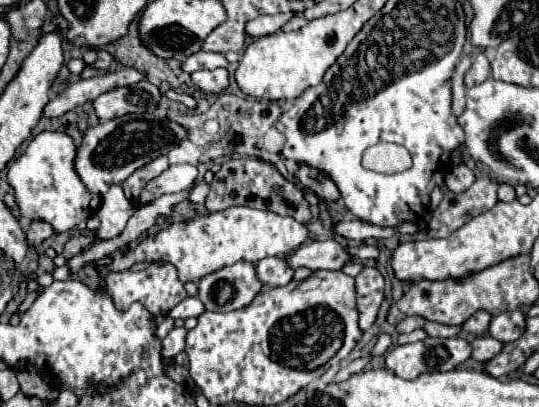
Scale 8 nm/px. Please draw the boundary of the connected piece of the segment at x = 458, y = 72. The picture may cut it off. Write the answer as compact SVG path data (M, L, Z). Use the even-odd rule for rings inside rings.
M461 56L461 62L457 64L457 68L453 72L453 78L451 78L451 82L453 82L453 112L455 112L455 116L459 116L463 112L463 108L465 108L463 76L469 70L469 66L471 66L471 58L469 56Z

